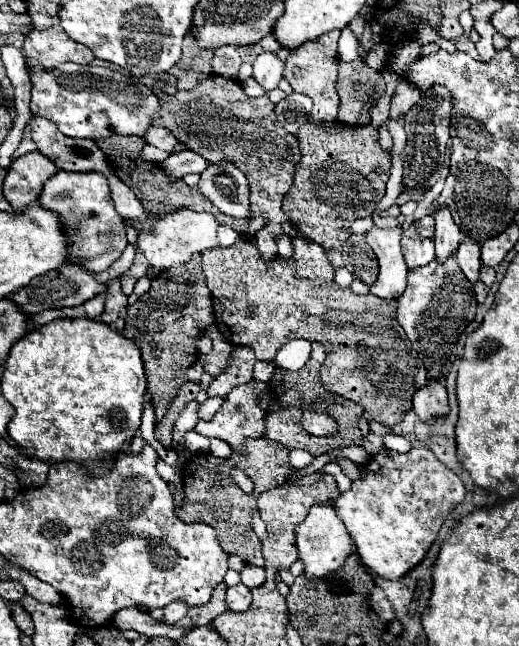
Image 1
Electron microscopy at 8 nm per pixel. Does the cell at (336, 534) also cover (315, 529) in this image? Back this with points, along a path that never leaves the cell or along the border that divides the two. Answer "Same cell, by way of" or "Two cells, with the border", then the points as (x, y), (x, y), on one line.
Same cell, by way of (326, 530)

